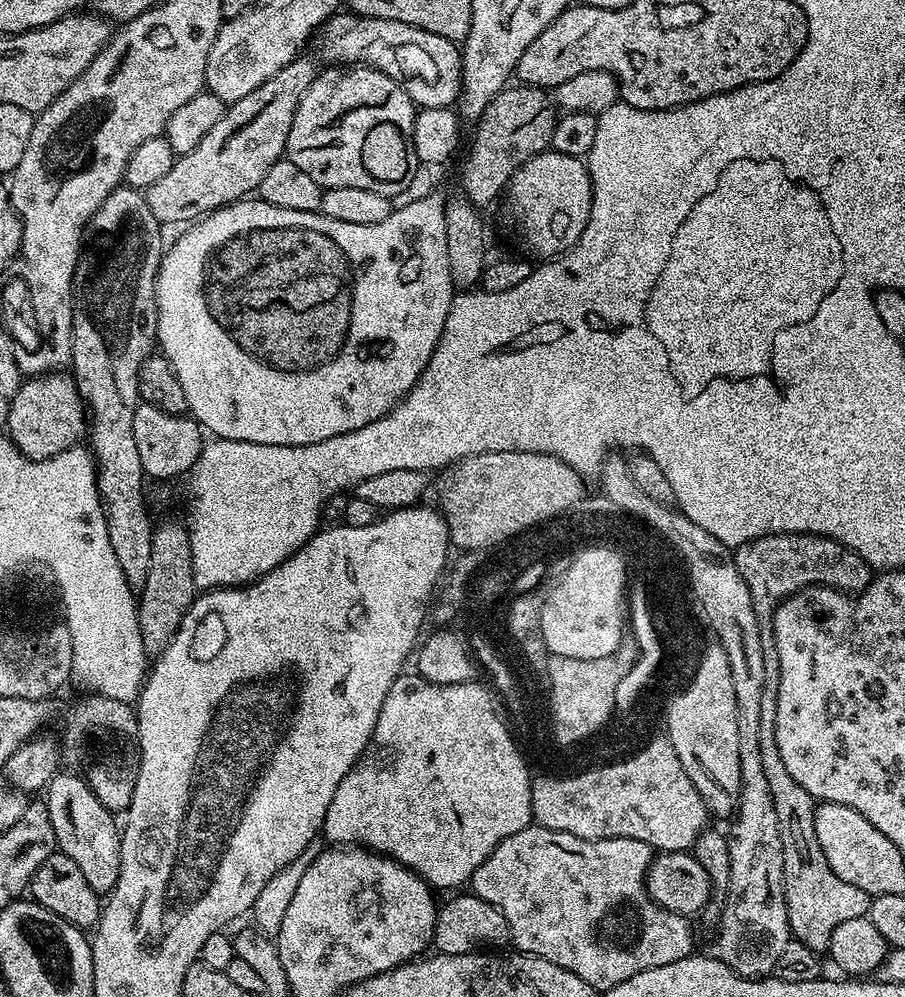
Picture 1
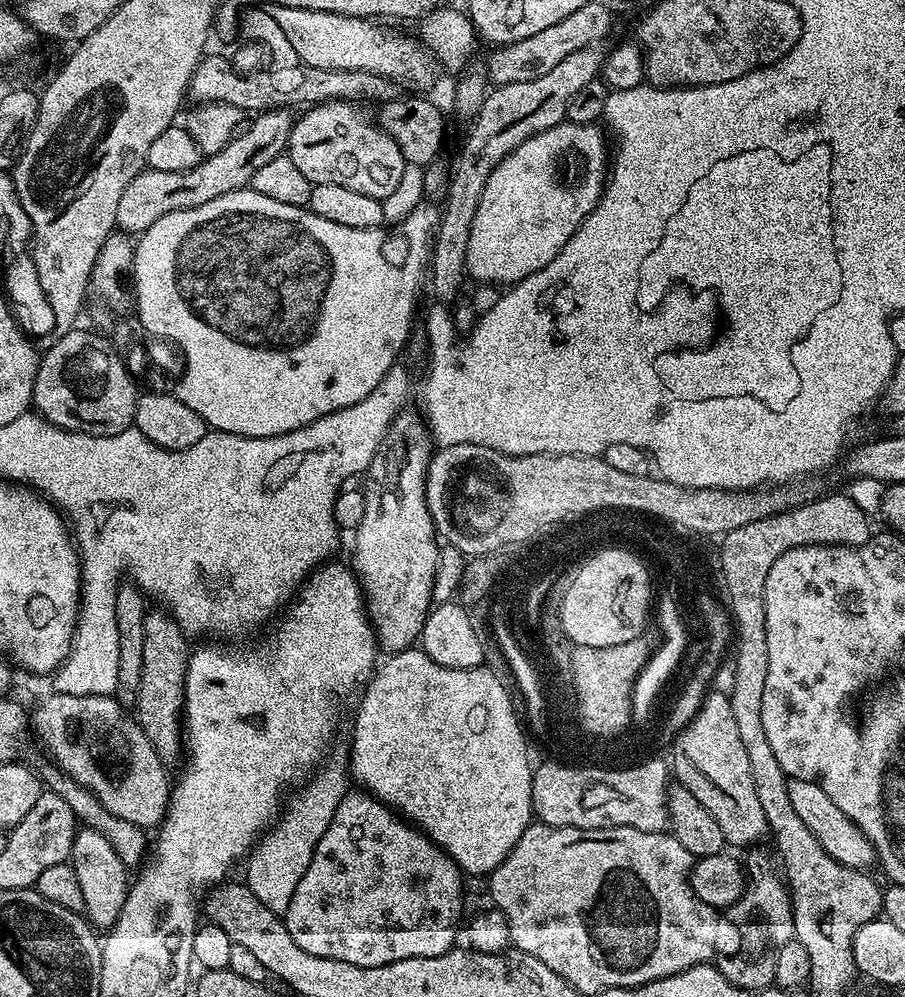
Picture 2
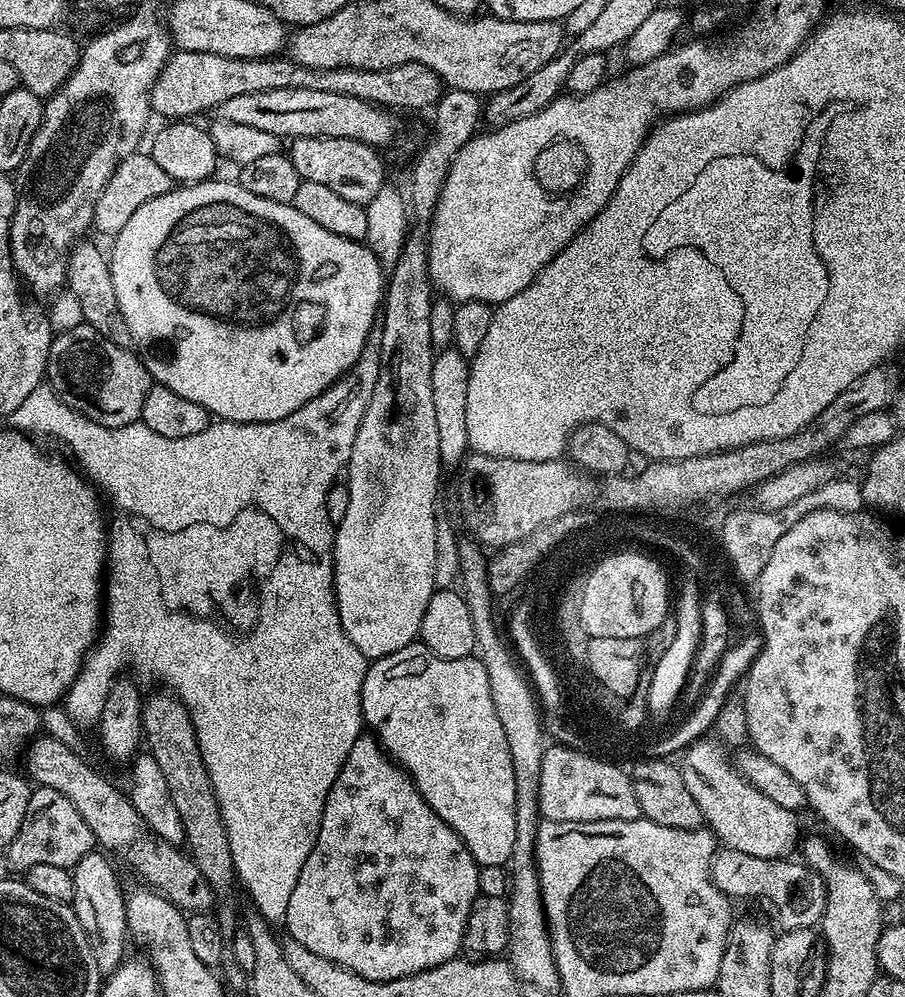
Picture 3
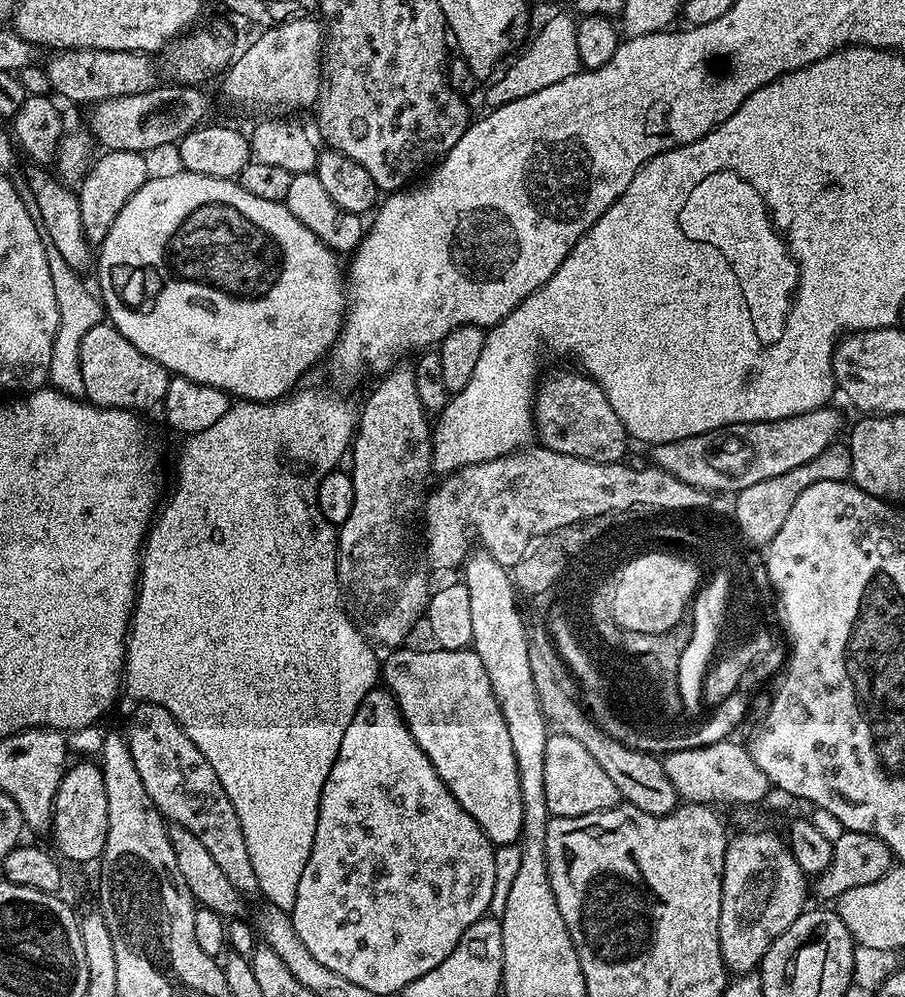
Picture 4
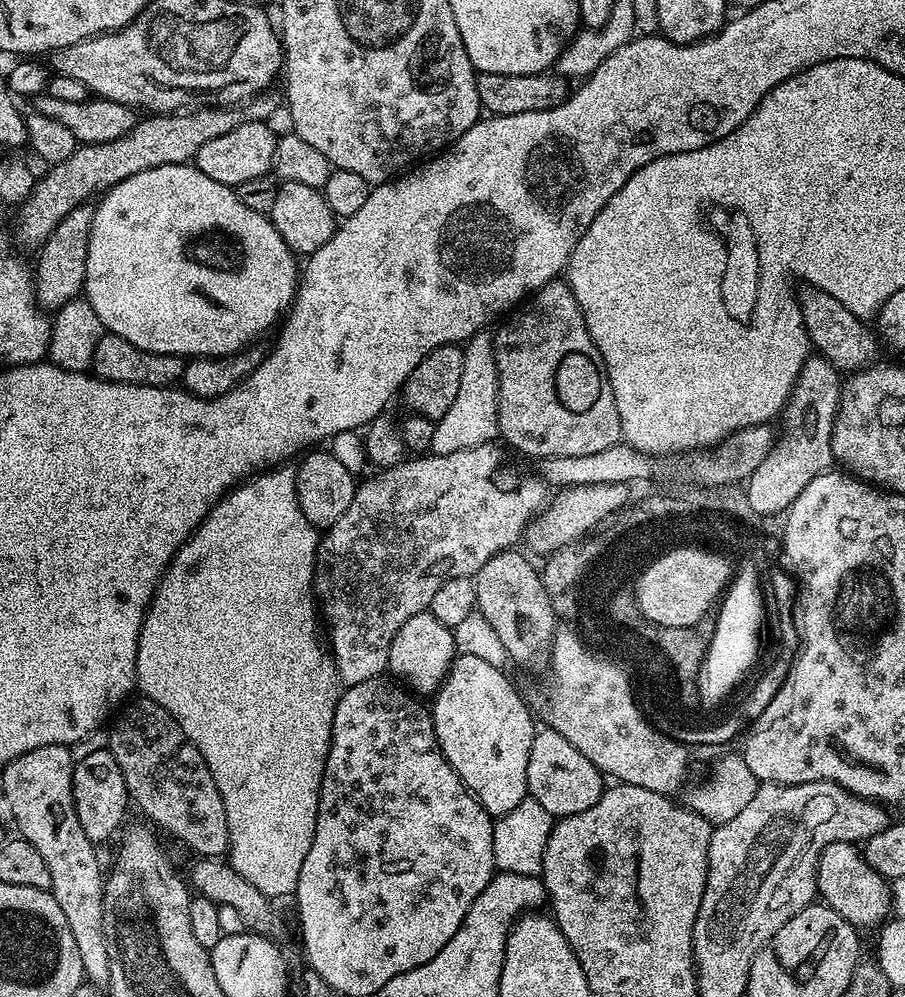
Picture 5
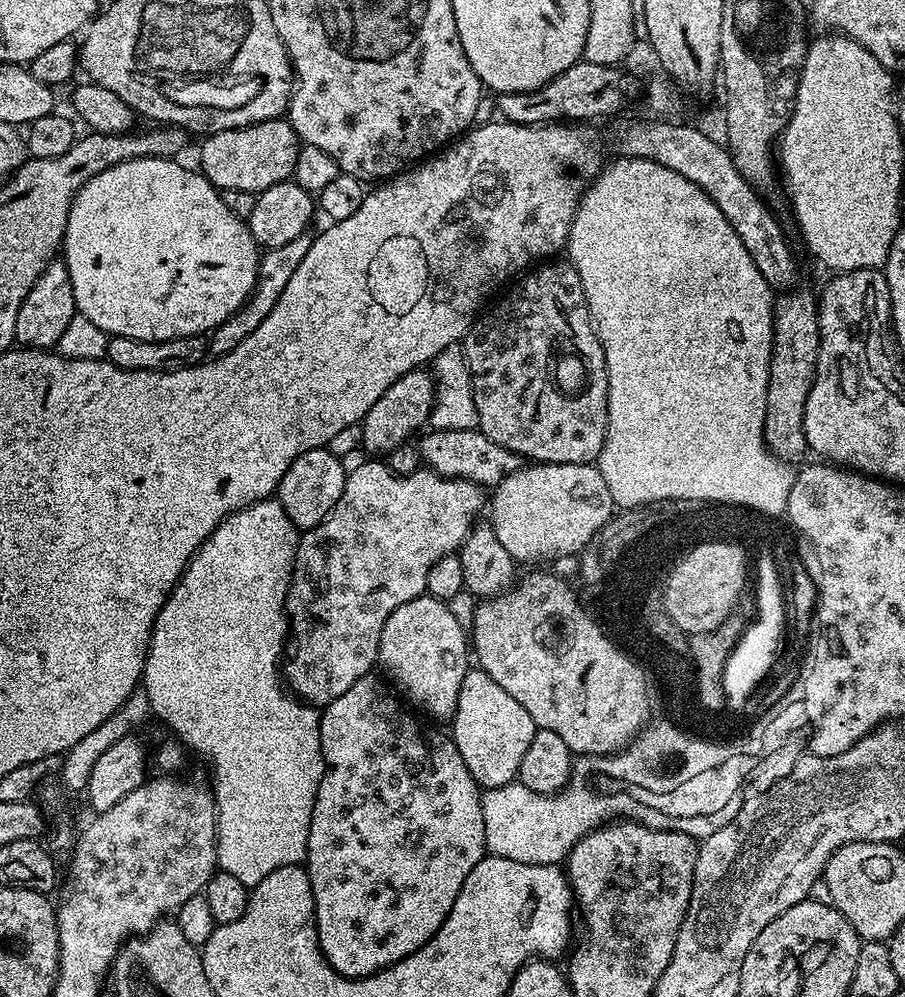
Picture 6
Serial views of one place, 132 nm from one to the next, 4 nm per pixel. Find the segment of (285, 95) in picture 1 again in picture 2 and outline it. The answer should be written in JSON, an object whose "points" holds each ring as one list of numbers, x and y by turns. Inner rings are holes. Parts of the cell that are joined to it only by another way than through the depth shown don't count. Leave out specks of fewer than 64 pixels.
{"points":[[273,108,253,115,246,126,237,132,236,137,222,146,222,150,218,150,218,154,204,156,190,170,167,172,145,167,126,186,126,190,122,190,122,198,118,201,116,228,125,234,139,234,154,226,162,214,170,214,174,210,190,210,194,206,202,206,202,202,210,202,210,198,218,198,245,187,258,166,266,166,270,158,281,155,287,149,288,135,292,133,294,123,294,116,288,112,291,111]]}

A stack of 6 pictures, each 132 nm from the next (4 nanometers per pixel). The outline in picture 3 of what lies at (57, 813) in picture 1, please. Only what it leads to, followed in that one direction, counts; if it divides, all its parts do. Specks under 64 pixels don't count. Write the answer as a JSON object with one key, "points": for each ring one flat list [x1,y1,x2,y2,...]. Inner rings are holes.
{"points":[[93,850,86,853,76,867,71,869,74,878,74,898,71,906,86,934,90,954,94,954,94,966,98,966,100,975,104,978,120,969,126,959,124,947,130,944,124,905,126,892,125,889,120,889,120,880,116,877,111,863,113,861,103,851]]}

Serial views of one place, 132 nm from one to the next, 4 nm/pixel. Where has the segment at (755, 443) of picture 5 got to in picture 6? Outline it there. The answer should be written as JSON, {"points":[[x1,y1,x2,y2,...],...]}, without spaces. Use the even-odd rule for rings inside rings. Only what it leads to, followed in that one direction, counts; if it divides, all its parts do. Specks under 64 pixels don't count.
{"points":[[476,428,466,430,428,430,421,440,418,440,421,461,431,471,437,472,451,480,468,480,472,484,479,484,485,490,492,490,503,482,508,475,514,474,522,467,522,458,506,446,498,446,498,442,490,442,486,434]]}

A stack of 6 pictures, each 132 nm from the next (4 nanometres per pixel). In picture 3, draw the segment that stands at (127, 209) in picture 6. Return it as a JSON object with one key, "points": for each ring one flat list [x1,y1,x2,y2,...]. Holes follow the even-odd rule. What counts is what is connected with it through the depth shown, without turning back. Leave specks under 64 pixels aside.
{"points":[[209,178,199,182,188,182,174,186,158,198,150,198,134,215,130,222,111,241,112,252,108,256,110,278,114,278,114,294,118,294,118,310,130,326,133,341,169,340,172,343,172,357,161,364,152,364,152,379,157,384,165,384,174,394,198,402,216,420,229,420,239,424,265,424,278,418,294,414,310,398,318,398,332,384,337,383,355,366,364,352,364,343,372,332,372,323,377,323,378,313,385,297,386,274,379,268,378,258,369,247,358,240,338,238,330,230,318,226,311,218,306,218,302,210,282,202,270,202,270,198,258,198,250,190,242,190,238,182]]}

